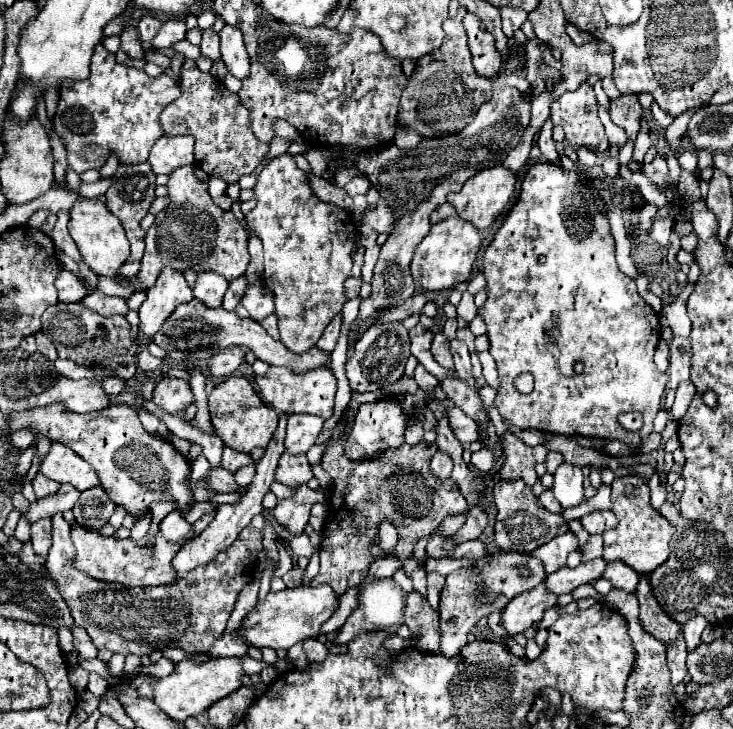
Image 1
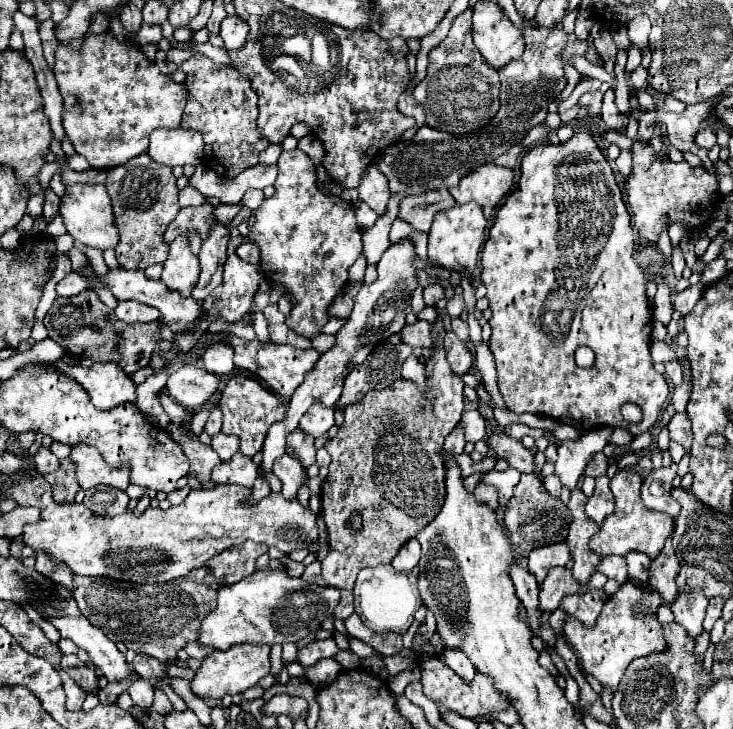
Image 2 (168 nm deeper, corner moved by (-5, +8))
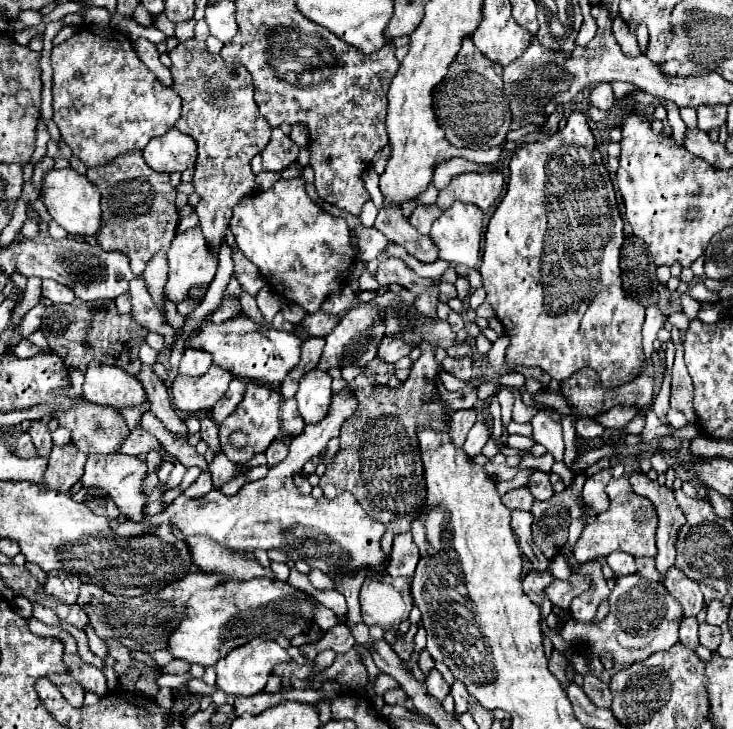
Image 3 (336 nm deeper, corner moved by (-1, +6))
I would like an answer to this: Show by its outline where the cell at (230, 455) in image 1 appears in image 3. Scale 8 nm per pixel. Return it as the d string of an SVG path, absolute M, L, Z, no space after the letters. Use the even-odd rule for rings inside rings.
M203 417L201 419L201 439L209 445L209 449L213 453L219 453L221 451L221 445L219 445L219 437L217 437L217 425L209 419L209 417Z

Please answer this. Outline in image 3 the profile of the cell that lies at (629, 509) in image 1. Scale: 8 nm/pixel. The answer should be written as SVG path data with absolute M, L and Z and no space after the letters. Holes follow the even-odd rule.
M627 477L611 479L611 483L605 487L611 507L597 515L589 525L583 529L579 541L575 543L573 555L579 563L607 557L613 551L625 551L631 553L633 557L655 557L657 555L657 545L655 545L655 529L657 529L657 513L655 507L649 499L639 497L633 493L631 483Z

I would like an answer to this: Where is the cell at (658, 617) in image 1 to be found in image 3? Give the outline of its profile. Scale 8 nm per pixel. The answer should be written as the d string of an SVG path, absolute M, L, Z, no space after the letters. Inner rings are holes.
M631 473L629 481L633 491L641 497L647 497L659 515L657 527L659 553L655 557L655 567L663 577L669 571L669 567L675 565L675 541L679 529L685 525L685 515L681 513L673 497L673 491L667 485L659 485L657 481L647 479L643 473Z

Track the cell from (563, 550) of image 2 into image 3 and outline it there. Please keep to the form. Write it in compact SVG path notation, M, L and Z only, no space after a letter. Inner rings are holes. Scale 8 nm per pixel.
M547 567L545 571L529 571L527 575L525 575L525 579L523 579L523 591L529 595L529 599L533 601L533 603L537 603L539 607L541 607L541 615L543 615L543 619L549 615L549 611L551 611L551 601L545 597L545 587L553 581L555 577L553 577L553 573L551 573L551 569Z

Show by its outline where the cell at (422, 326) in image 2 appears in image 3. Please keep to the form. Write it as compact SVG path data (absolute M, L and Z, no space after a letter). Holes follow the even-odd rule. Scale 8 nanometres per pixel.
M383 337L381 345L379 345L379 357L381 357L385 363L395 363L397 359L409 355L411 349L413 349L411 343L405 343L403 339Z

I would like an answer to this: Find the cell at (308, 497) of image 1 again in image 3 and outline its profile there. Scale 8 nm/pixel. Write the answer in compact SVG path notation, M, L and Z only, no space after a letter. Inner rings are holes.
M275 439L275 441L269 445L269 449L265 451L265 455L267 455L267 465L273 467L273 465L277 465L279 461L285 459L285 455L287 455L287 445L285 445L281 439Z

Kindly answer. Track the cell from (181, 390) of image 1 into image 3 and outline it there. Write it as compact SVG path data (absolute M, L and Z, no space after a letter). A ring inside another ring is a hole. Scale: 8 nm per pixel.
M211 365L209 371L197 379L177 375L171 383L173 405L181 411L207 411L223 397L231 379L233 375L217 365Z

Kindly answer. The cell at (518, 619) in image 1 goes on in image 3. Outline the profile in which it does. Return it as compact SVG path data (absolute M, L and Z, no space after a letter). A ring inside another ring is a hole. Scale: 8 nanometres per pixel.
M571 575L569 579L565 581L559 581L555 579L549 587L545 587L545 593L549 597L549 601L555 605L555 607L561 607L561 609L569 609L569 603L573 597L581 595L585 589L589 589L591 585L591 579L589 577L583 577L583 575Z

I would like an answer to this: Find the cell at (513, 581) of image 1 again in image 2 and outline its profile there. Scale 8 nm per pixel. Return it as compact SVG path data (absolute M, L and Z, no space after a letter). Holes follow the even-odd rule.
M447 649L443 655L445 655L445 663L447 663L465 683L471 683L471 681L473 681L475 669L473 669L473 665L469 665L469 659L467 659L463 653L457 653L455 649Z

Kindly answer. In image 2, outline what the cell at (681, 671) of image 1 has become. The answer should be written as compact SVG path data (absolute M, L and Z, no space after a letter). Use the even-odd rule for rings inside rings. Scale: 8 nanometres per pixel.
M693 589L691 593L679 593L671 603L675 623L683 625L691 637L697 637L701 633L707 601L709 599L703 595L701 589Z

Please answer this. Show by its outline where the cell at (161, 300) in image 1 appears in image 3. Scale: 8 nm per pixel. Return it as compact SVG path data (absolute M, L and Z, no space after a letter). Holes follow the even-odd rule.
M199 227L189 229L185 233L177 233L173 243L171 243L167 257L169 257L169 279L167 279L167 285L165 285L165 295L173 303L185 301L185 297L189 297L189 291L193 287L207 287L215 277L217 257L209 255L209 247L207 247L205 239L201 237Z

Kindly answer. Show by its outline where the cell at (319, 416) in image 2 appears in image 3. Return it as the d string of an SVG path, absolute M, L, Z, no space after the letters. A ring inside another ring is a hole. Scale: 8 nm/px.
M321 369L309 371L299 383L295 399L299 403L299 413L303 421L307 425L319 423L327 415L331 403L331 375Z

